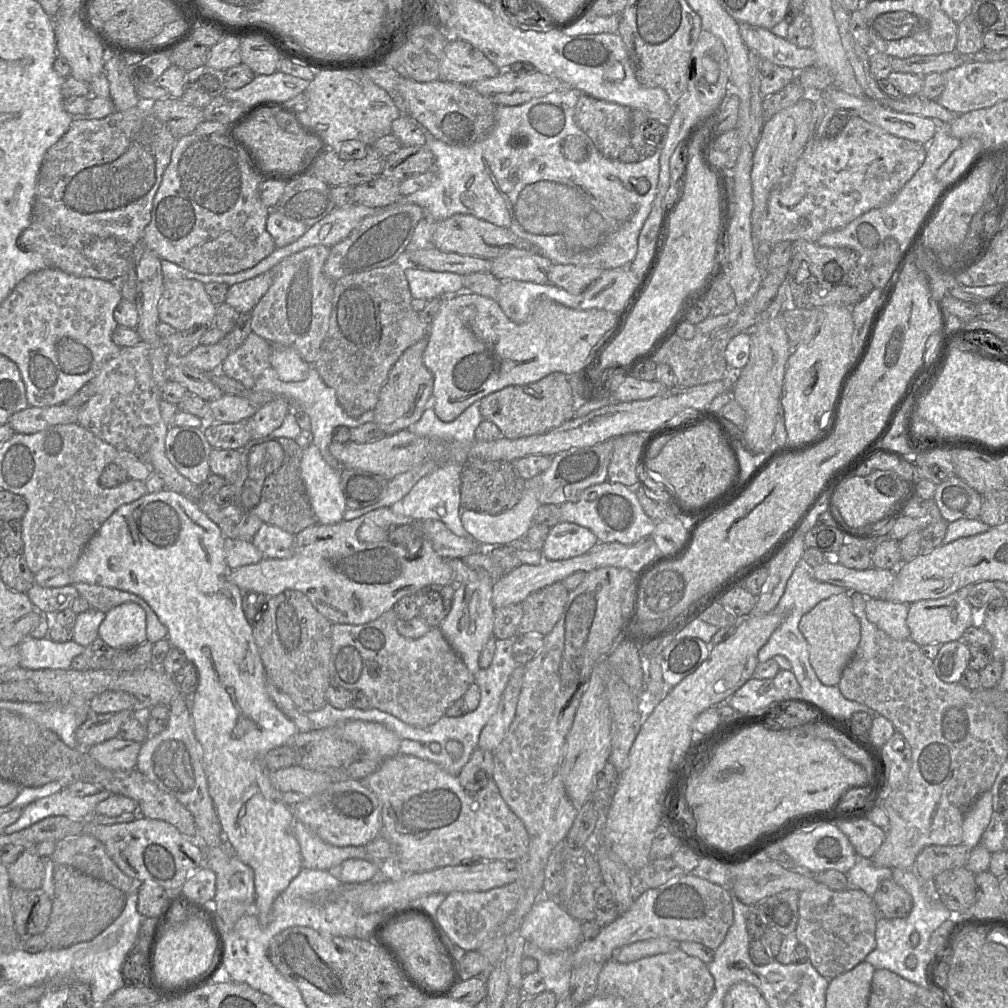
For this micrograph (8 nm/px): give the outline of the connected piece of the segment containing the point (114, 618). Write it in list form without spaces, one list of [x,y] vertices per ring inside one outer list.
[[[132,602],[118,605],[105,613],[98,637],[117,651],[136,647],[146,639],[146,614]]]

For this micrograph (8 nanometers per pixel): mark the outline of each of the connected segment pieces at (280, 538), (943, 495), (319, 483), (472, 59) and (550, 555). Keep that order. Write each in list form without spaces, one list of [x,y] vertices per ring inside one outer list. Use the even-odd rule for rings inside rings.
[[[262,523],[252,539],[252,544],[265,558],[286,559],[292,556],[295,535],[281,528]]]
[[[956,475],[936,484],[933,500],[942,518],[949,523],[959,519],[979,519],[982,495]]]
[[[312,443],[303,449],[301,458],[301,473],[305,481],[313,513],[317,523],[332,525],[343,520],[347,509],[341,489],[340,469],[330,466],[322,457],[317,446]]]
[[[450,38],[440,65],[440,78],[454,83],[474,83],[500,74],[480,50],[467,41]]]
[[[560,521],[549,529],[541,551],[547,560],[567,560],[588,552],[597,542],[590,529]]]

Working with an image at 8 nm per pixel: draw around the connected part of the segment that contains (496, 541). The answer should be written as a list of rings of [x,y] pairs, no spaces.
[[[524,489],[518,504],[504,513],[490,515],[461,509],[460,519],[468,536],[488,551],[524,538],[540,505],[533,490]]]

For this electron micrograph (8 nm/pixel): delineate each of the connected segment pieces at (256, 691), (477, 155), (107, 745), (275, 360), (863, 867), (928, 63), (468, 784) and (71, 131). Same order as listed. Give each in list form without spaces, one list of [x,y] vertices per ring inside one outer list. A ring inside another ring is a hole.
[[[164,489],[147,493],[120,506],[87,544],[77,563],[69,570],[43,568],[34,575],[43,588],[88,583],[133,593],[143,599],[167,628],[167,640],[184,653],[198,671],[198,684],[189,697],[194,733],[203,749],[203,768],[224,841],[254,872],[253,910],[262,928],[271,921],[276,898],[302,870],[301,848],[294,834],[295,817],[270,779],[262,756],[290,741],[299,733],[297,726],[275,704],[266,687],[266,672],[253,637],[252,626],[242,609],[242,591],[227,580],[224,536],[220,528],[197,503],[177,492]]]
[[[576,89],[560,90],[560,91],[549,93],[549,94],[543,96],[543,97],[534,98],[534,99],[530,100],[529,102],[526,102],[524,104],[517,105],[517,106],[498,105],[496,107],[496,112],[495,112],[495,125],[494,125],[492,131],[484,139],[482,139],[482,140],[480,140],[480,141],[478,141],[478,142],[476,142],[476,143],[474,143],[470,146],[451,146],[451,145],[448,145],[448,144],[436,139],[418,121],[416,121],[415,119],[413,119],[412,117],[410,117],[407,114],[402,114],[404,116],[407,116],[410,119],[410,121],[412,123],[414,123],[423,132],[423,134],[425,136],[425,145],[431,150],[431,152],[433,153],[434,158],[435,158],[434,169],[436,171],[436,179],[428,188],[426,188],[424,190],[416,191],[416,192],[414,192],[410,195],[407,195],[407,196],[402,196],[397,200],[396,203],[397,204],[408,204],[408,203],[416,204],[416,205],[420,206],[423,209],[423,211],[430,213],[431,216],[437,222],[445,220],[445,219],[447,219],[447,218],[449,218],[449,217],[451,217],[455,214],[467,214],[467,215],[472,215],[472,216],[474,216],[476,218],[479,218],[481,220],[488,221],[488,222],[490,222],[494,225],[504,227],[504,228],[512,231],[514,234],[516,234],[520,238],[523,238],[523,239],[527,240],[528,242],[530,242],[537,249],[537,251],[541,255],[543,255],[544,257],[551,260],[553,262],[553,264],[593,265],[593,266],[599,266],[600,268],[602,268],[604,270],[618,268],[618,267],[621,267],[621,266],[629,266],[629,264],[634,260],[634,258],[637,254],[638,237],[639,237],[640,231],[641,231],[648,215],[650,214],[650,212],[652,210],[652,204],[653,204],[653,201],[654,201],[654,199],[656,197],[656,194],[657,194],[658,179],[659,179],[659,173],[660,173],[660,169],[659,169],[660,151],[661,151],[661,148],[663,146],[664,140],[662,140],[658,144],[657,151],[653,155],[647,157],[645,159],[642,159],[640,161],[637,161],[637,162],[625,163],[625,162],[620,161],[619,159],[606,158],[596,148],[596,146],[595,146],[594,142],[592,141],[592,139],[576,124],[574,113],[575,113],[575,106],[577,104],[577,101],[578,101],[578,98],[579,98],[580,94],[581,94],[581,92],[579,92]],[[638,179],[646,179],[649,182],[649,190],[645,194],[640,194],[636,190],[636,185],[638,185],[638,182],[639,182]]]
[[[114,737],[89,747],[87,752],[101,766],[111,770],[135,768],[142,743]]]
[[[273,345],[270,364],[278,378],[284,382],[305,380],[313,365],[303,360],[293,348],[276,345]]]
[[[859,858],[847,872],[847,877],[851,887],[856,887],[873,897],[883,880],[892,879],[892,869],[875,866],[870,858]]]
[[[948,52],[938,55],[914,55],[907,58],[890,57],[892,71],[928,75],[930,73],[945,73],[962,65],[967,56],[958,52]]]
[[[477,747],[468,762],[457,775],[458,781],[468,793],[477,793],[488,784],[494,770],[494,752]]]
[[[140,103],[128,110],[118,111],[102,119],[74,117],[66,133],[46,152],[36,184],[30,225],[18,236],[16,245],[23,251],[37,252],[48,260],[51,267],[65,273],[117,282],[128,271],[132,250],[140,244],[146,226],[151,220],[153,200],[161,184],[163,174],[170,163],[172,150],[177,139],[167,127],[151,113],[151,104]]]

